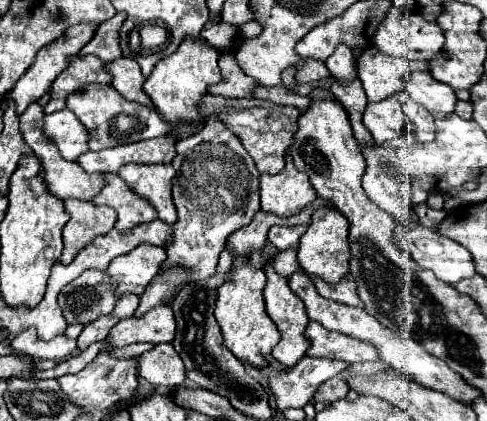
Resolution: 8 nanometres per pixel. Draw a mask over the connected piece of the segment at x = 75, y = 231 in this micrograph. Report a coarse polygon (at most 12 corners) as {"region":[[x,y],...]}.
{"region":[[66,199],[60,263],[68,265],[98,235],[110,233],[116,211]]}

